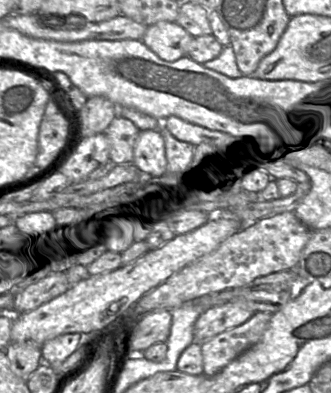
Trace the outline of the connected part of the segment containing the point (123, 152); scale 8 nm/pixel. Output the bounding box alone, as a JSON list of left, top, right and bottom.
[105,114,139,164]

